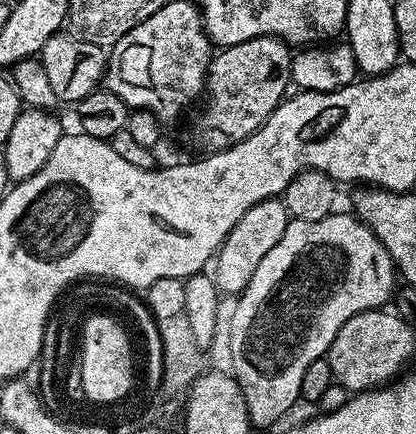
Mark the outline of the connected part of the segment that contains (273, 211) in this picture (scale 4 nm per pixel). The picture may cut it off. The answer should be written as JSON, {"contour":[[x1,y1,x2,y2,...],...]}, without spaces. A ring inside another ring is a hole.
{"contour":[[281,197,259,201,259,205,247,209,247,213,239,217,239,221,231,229,231,233,221,244,221,250,215,256,217,290,222,296,237,297,247,289,255,269,259,269,259,261,263,261,263,257,267,257,267,252,274,247,275,241,283,237,290,218,285,200]]}

